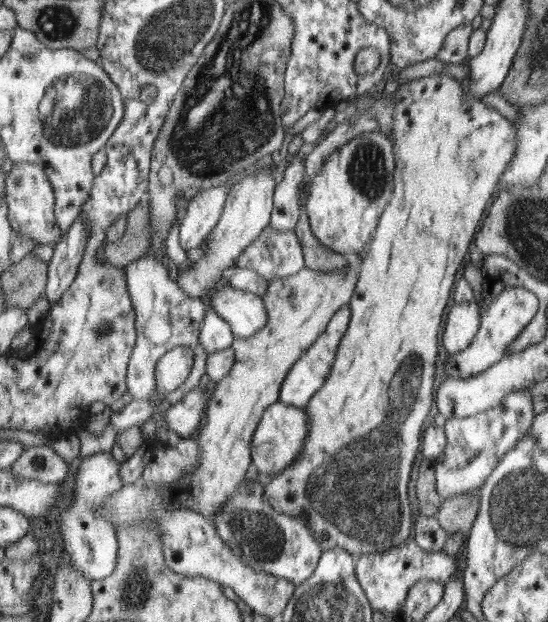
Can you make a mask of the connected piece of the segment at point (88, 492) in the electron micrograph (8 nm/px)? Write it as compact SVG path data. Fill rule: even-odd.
M99 453L82 459L75 472L70 505L58 518L58 530L62 534L64 548L76 569L93 581L105 579L117 569L118 537L116 528L100 512L92 512L93 503L108 500L111 494L122 490L121 464L110 453Z

